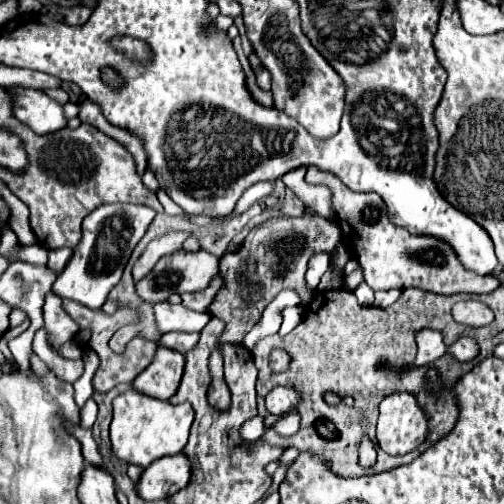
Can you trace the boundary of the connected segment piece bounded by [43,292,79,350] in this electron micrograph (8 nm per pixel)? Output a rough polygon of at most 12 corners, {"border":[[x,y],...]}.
{"border":[[45,296],[43,320],[51,348],[71,340],[79,326],[61,298]]}

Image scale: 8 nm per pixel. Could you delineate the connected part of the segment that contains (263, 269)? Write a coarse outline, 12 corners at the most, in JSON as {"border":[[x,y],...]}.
{"border":[[321,216],[269,218],[283,242],[247,238],[221,258],[209,314],[239,344],[307,260],[341,242]]}

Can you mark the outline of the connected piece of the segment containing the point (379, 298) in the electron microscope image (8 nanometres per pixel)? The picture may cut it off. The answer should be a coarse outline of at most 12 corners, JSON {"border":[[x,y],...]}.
{"border":[[401,290],[375,292],[375,306],[387,308],[397,302]]}

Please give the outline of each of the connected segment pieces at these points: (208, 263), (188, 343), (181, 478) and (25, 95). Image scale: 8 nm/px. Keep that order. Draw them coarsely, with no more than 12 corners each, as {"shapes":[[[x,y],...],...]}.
{"shapes":[[[199,250],[163,256],[135,284],[157,304],[173,292],[199,292],[219,274],[219,258]],[[169,332],[161,344],[187,354],[197,346],[199,332]],[[181,452],[147,466],[137,494],[169,498],[189,482],[191,464]],[[9,88],[13,116],[35,134],[67,126],[63,104],[41,90]]]}

